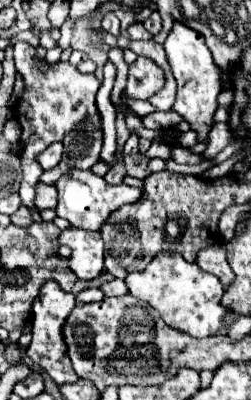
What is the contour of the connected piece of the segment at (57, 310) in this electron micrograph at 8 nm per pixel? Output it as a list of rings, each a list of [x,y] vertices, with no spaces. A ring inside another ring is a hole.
[[[50,280],[42,286],[38,298],[34,300],[32,304],[32,342],[28,346],[28,356],[34,364],[42,366],[44,372],[50,374],[50,378],[56,382],[56,384],[70,384],[70,382],[76,382],[78,376],[74,374],[72,370],[72,364],[70,364],[70,358],[66,354],[66,344],[64,344],[64,338],[62,338],[62,324],[66,322],[70,310],[76,306],[76,300],[74,300],[74,294],[72,292],[64,292],[58,282]]]

